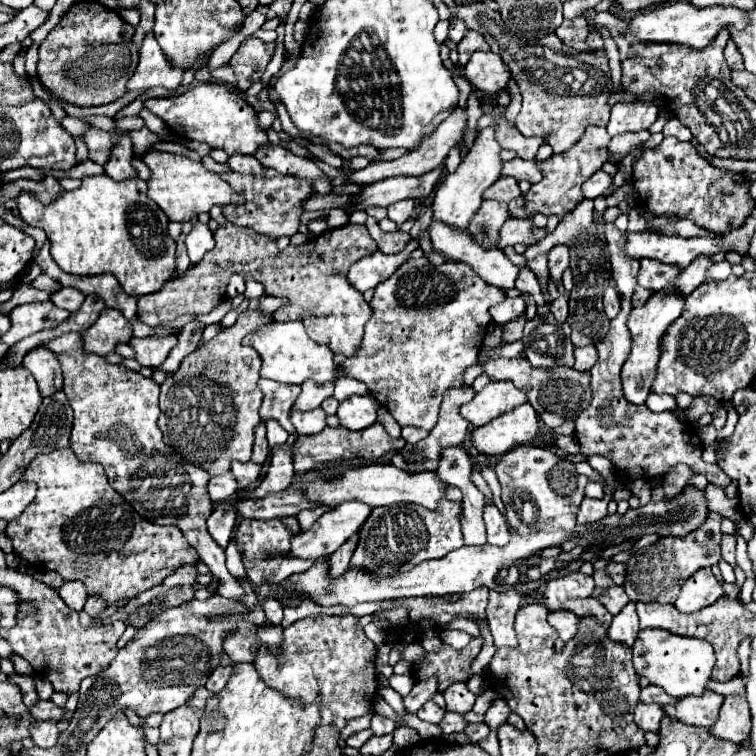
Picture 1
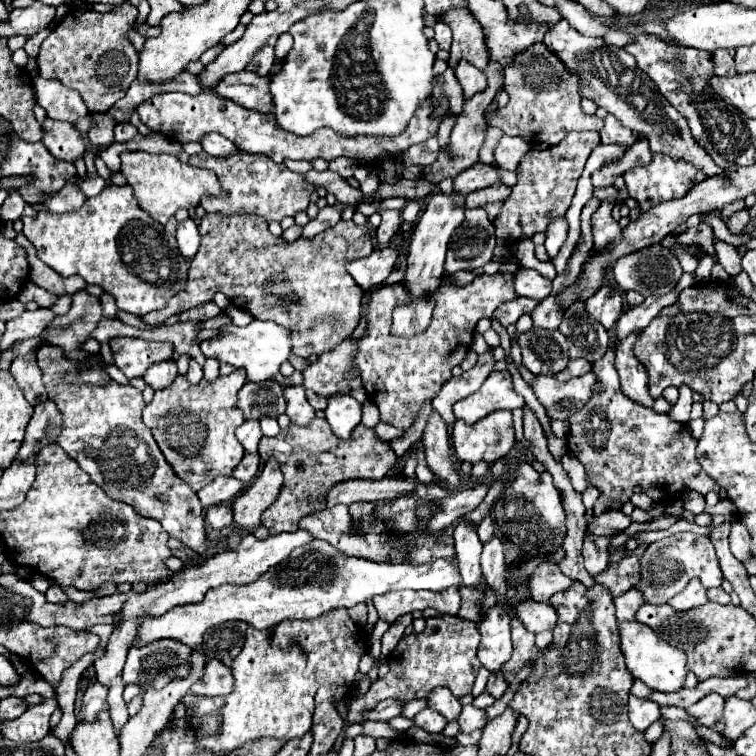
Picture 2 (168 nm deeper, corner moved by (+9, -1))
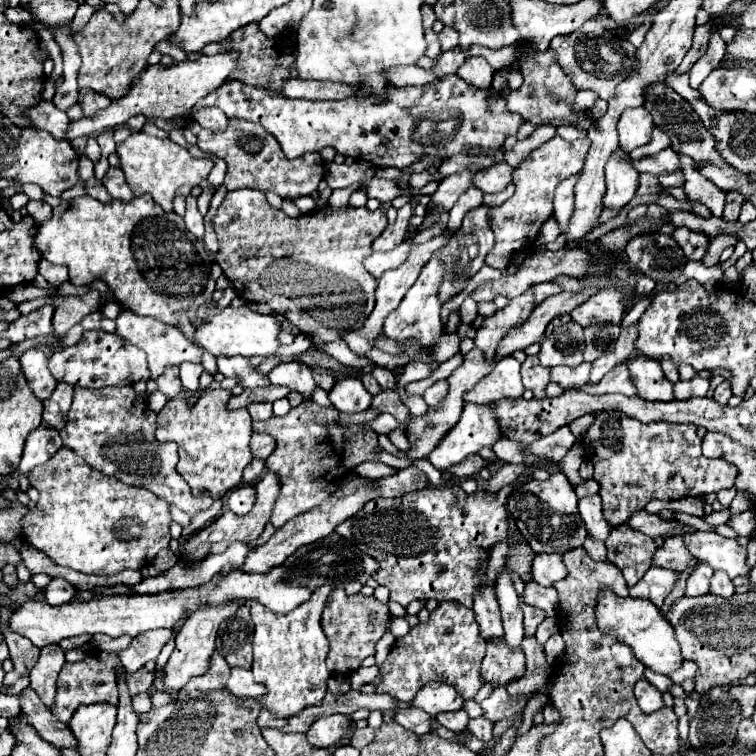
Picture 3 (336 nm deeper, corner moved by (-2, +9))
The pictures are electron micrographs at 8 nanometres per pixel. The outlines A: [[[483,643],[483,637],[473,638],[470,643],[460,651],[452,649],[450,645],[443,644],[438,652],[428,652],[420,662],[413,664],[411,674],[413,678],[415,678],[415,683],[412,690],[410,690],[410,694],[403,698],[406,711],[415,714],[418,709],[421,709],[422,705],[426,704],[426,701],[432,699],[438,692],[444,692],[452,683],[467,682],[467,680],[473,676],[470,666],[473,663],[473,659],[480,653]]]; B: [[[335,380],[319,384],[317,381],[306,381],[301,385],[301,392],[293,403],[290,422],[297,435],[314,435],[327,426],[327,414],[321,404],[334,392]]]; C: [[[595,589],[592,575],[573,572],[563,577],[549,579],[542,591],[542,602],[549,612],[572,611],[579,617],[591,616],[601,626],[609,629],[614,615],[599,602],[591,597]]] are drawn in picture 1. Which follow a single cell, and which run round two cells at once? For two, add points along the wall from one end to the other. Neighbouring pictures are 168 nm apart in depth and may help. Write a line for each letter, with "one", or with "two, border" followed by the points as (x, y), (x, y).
A: two, border (415, 680), (432, 675), (438, 681), (438, 691)
B: two, border (320, 407), (318, 406), (307, 411), (292, 410)
C: two, border (590, 597), (570, 598), (563, 605), (564, 609)

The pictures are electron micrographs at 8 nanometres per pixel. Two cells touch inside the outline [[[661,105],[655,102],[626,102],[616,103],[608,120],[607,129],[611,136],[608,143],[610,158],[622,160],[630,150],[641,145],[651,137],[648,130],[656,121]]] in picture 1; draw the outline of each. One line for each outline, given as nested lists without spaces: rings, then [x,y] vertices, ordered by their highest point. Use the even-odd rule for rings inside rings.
[[[626,102],[616,103],[608,120],[607,129],[610,136],[618,136],[620,133],[638,132],[648,130],[656,121],[661,105],[655,102]]]
[[[649,130],[620,133],[618,136],[611,136],[611,141],[608,143],[610,158],[619,161],[622,160],[632,148],[645,143],[649,137],[651,137]]]

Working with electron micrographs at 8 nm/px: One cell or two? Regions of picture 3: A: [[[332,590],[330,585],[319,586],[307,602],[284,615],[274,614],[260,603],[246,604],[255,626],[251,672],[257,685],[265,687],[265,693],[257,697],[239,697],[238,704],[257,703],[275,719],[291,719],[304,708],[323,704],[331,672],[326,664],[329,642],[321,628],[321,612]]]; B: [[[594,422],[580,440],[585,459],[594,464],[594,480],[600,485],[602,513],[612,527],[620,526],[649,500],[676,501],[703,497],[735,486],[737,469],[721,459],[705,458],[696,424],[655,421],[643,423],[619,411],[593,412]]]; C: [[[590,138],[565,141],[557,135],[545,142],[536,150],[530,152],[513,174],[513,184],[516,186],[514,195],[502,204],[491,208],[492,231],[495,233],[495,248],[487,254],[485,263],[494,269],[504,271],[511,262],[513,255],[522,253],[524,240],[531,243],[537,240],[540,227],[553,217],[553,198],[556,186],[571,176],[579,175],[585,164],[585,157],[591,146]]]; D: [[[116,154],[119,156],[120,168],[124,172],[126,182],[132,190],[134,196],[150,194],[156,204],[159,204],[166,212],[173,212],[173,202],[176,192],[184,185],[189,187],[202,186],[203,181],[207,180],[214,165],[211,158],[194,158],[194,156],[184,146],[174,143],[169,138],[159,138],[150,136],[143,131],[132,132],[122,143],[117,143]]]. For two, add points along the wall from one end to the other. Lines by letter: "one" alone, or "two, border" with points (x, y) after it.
A: one
B: one
C: one
D: one

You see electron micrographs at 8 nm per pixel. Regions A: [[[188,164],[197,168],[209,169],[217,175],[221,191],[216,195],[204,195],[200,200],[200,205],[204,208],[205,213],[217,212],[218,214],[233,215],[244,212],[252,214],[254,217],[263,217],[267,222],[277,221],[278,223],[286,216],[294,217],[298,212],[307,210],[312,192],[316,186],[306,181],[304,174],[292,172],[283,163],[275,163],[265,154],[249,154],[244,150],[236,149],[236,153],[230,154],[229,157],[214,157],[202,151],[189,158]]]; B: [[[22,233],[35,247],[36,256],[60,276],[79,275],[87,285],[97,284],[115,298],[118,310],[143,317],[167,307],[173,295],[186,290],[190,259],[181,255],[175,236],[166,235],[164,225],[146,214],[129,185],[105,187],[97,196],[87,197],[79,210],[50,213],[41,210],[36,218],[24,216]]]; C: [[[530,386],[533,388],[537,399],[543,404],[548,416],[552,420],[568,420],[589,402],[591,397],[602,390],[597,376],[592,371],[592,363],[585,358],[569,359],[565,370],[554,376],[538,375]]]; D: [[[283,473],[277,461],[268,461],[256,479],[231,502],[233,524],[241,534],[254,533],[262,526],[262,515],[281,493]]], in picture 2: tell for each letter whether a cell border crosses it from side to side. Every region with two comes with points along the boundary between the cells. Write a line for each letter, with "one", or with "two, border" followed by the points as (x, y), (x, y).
A: one
B: one
C: two, border (592, 371), (565, 381), (557, 380), (554, 376)
D: one

